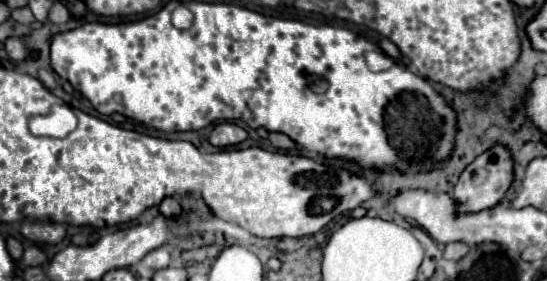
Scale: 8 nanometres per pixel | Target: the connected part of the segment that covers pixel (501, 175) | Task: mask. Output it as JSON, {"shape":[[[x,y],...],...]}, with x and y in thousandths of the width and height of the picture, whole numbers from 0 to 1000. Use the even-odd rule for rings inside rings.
{"shape":[[[903,512],[896,534],[881,541],[863,584],[852,591],[852,605],[837,633],[837,655],[834,655],[834,676],[826,698],[834,705],[834,719],[841,719],[841,747],[878,754],[878,747],[907,733],[921,705],[921,690],[936,662],[936,648],[940,648],[936,541],[918,512]]]}

